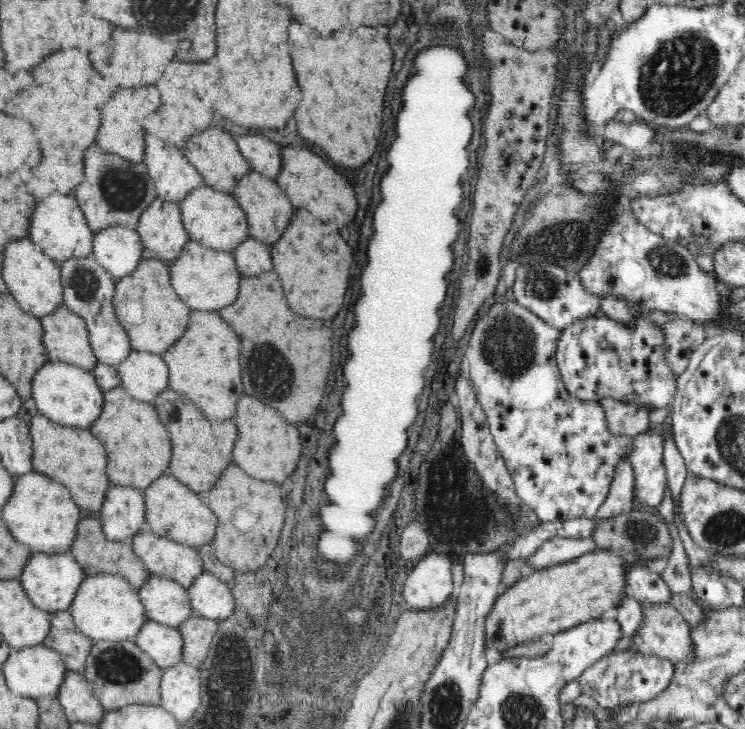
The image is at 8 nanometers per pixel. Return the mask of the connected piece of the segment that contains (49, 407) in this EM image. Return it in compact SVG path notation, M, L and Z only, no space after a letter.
M46 361L35 370L30 382L31 396L40 415L73 428L90 429L90 424L102 412L103 390L91 371L65 361Z

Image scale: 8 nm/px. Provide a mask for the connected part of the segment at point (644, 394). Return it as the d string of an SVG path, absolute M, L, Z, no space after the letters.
M599 314L579 318L561 330L555 362L567 394L586 403L610 397L647 408L668 406L677 391L677 375L666 361L664 330L648 320L636 320L632 330L622 323L629 321Z

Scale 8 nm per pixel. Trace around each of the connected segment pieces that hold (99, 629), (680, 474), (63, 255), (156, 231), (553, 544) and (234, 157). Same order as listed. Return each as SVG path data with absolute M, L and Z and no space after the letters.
M110 573L86 575L78 586L78 592L75 593L68 611L78 630L93 642L134 640L133 637L146 619L137 589L132 588L121 576Z
M668 433L663 437L663 461L667 474L667 485L673 502L680 501L680 494L686 480L688 470L678 446L673 439L673 433Z
M50 194L48 198L40 200L36 206L36 212L32 216L32 226L28 226L28 228L30 228L29 240L57 263L70 260L71 257L93 254L92 242L95 233L89 228L86 217L74 196Z
M159 197L143 209L136 232L144 248L167 263L174 261L183 245L191 240L183 228L178 204Z
M554 537L546 540L535 553L532 553L532 556L526 557L525 560L533 571L540 571L596 550L598 547L592 543L592 537L586 539Z
M210 128L210 130L206 130L198 136L189 138L184 154L190 164L196 168L199 175L202 176L204 185L228 194L232 194L236 182L252 170L244 155L239 151L234 136L230 136L228 132L218 130L218 128Z

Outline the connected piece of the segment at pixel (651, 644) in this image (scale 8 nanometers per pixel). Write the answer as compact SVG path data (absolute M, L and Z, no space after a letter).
M644 601L642 606L642 621L634 633L634 655L660 656L662 659L670 660L673 664L682 660L692 660L692 645L690 635L687 634L687 622L682 613L670 602Z

